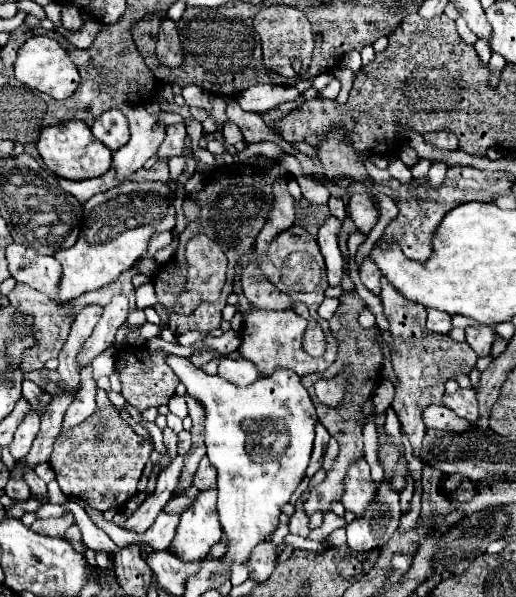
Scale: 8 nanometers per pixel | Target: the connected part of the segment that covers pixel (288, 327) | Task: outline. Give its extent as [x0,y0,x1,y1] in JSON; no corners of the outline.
[240,308,338,376]

